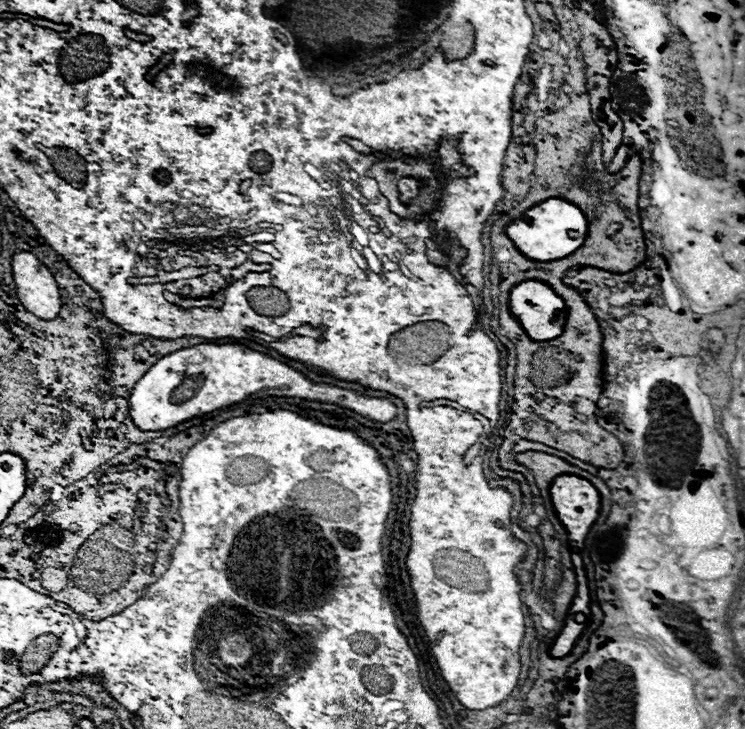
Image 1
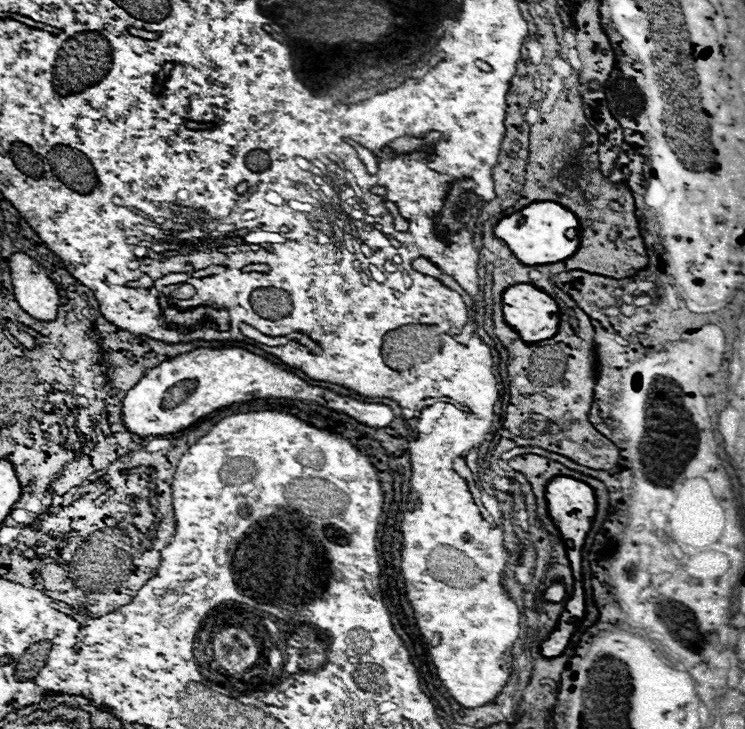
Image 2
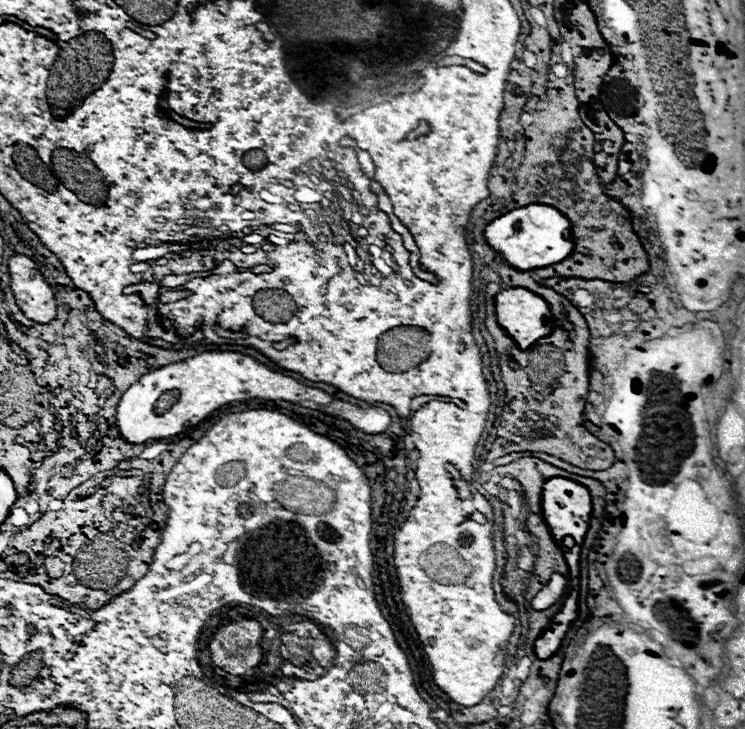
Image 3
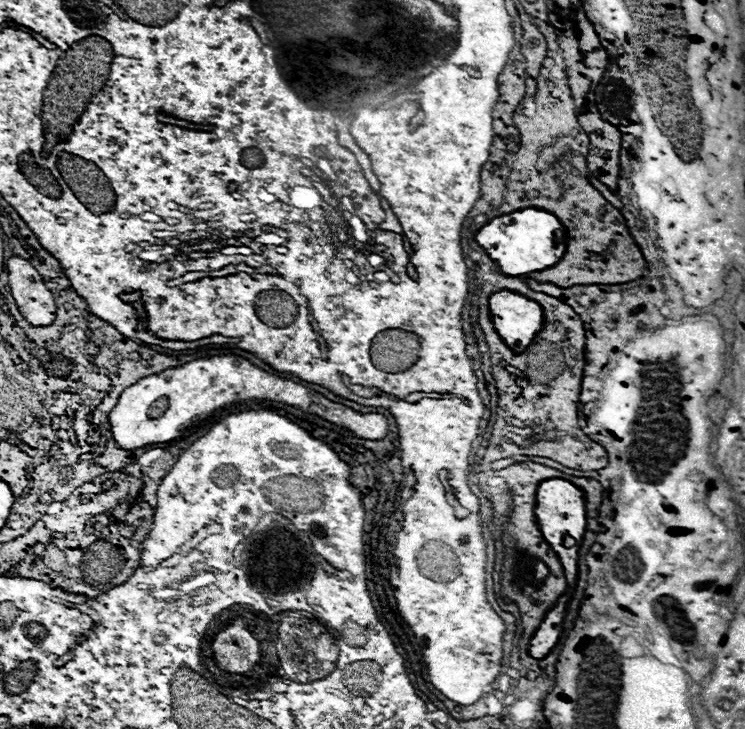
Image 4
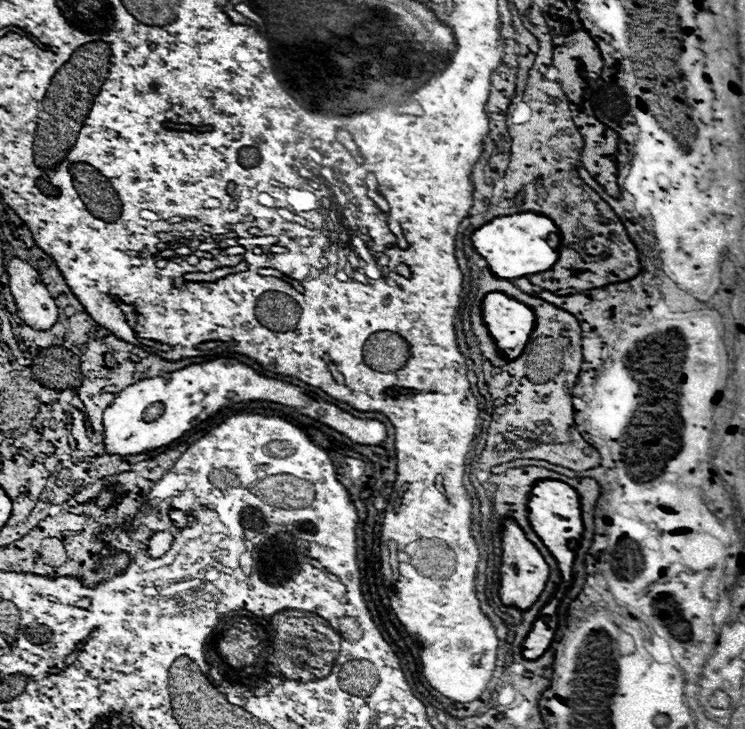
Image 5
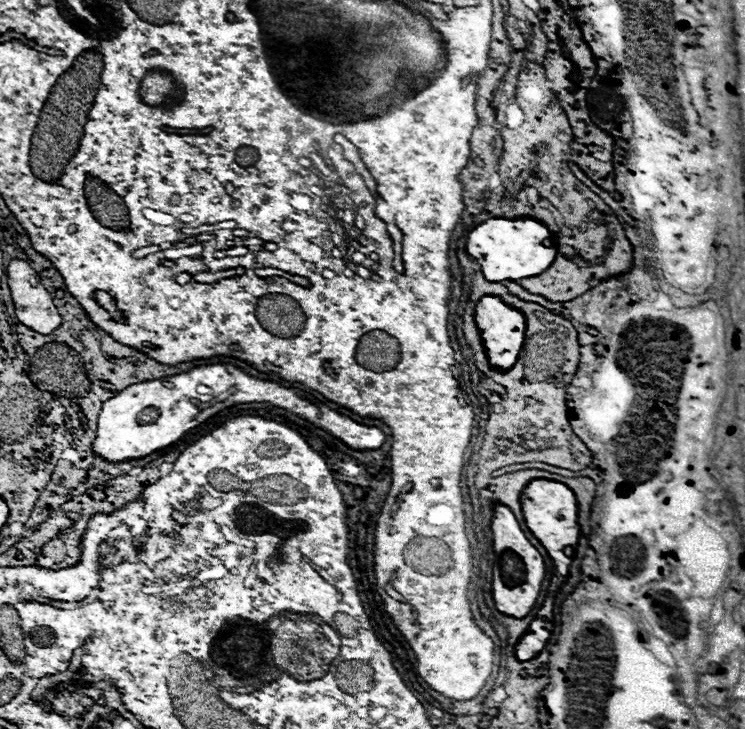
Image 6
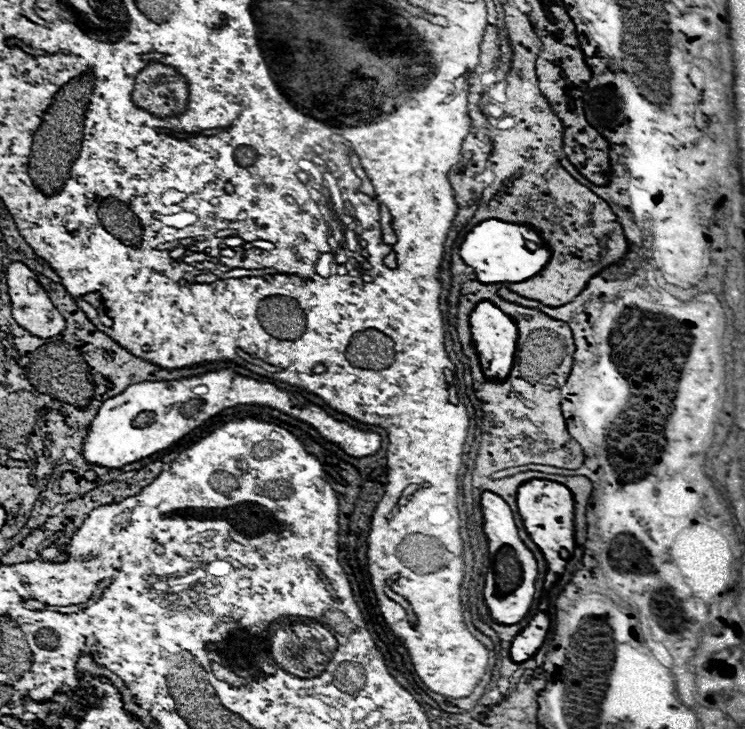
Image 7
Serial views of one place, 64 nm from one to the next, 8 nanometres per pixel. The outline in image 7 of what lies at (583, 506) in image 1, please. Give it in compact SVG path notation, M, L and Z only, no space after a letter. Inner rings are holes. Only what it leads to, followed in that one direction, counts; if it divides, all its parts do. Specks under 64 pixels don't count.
M530 480L522 484L516 492L516 504L518 504L518 514L524 522L526 532L530 534L532 542L540 548L548 574L562 574L566 560L560 556L560 550L574 550L574 498L572 492L550 480Z

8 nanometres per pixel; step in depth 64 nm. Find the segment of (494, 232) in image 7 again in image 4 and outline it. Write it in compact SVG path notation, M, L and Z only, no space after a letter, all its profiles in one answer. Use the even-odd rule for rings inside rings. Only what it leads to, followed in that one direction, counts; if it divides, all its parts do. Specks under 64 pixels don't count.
M526 208L518 212L510 212L494 218L484 228L478 230L476 242L484 248L484 252L500 266L500 272L506 276L524 276L530 272L546 270L560 262L566 244L558 244L554 240L554 232L562 228L560 220L546 210Z

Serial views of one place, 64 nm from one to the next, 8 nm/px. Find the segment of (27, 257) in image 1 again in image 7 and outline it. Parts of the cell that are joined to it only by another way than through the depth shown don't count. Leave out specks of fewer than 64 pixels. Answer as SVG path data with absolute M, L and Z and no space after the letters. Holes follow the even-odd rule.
M12 262L6 268L6 282L8 282L8 296L12 302L12 316L26 332L38 338L52 338L56 334L62 334L66 330L66 322L60 316L60 312L54 308L52 300L48 298L46 290L36 280L36 274L22 262Z

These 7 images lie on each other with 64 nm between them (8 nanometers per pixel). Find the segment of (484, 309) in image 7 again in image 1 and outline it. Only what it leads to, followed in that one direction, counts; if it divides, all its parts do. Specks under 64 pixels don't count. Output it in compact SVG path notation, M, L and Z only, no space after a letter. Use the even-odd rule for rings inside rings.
M538 280L514 286L508 296L508 310L536 342L554 340L562 334L566 322L564 302L548 284L540 284Z

